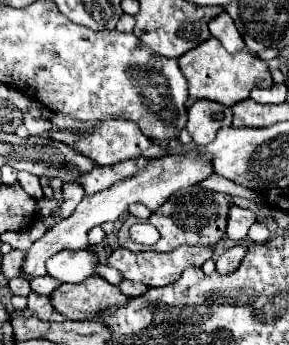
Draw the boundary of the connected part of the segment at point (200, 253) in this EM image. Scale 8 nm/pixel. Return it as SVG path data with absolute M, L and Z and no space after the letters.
M120 247L108 257L108 267L118 269L124 275L124 279L142 281L150 287L164 287L164 285L180 279L184 267L202 267L202 263L208 261L210 257L212 257L212 247L178 247L176 251L170 251L170 253L156 253L156 251L132 253L132 251Z

